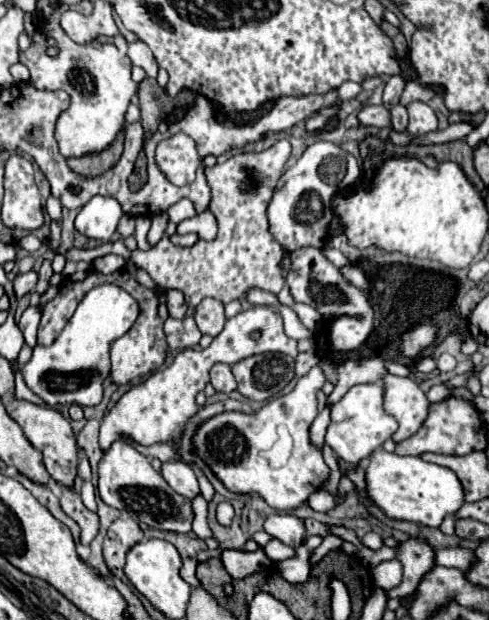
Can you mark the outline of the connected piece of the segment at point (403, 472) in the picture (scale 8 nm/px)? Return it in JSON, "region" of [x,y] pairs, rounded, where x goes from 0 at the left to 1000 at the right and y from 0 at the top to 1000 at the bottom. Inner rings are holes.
{"region":[[[769,724],[753,737],[744,792],[789,834],[879,850],[896,850],[912,831],[928,831],[949,808],[945,782],[920,756],[871,747],[859,737],[818,737],[785,724]]]}

